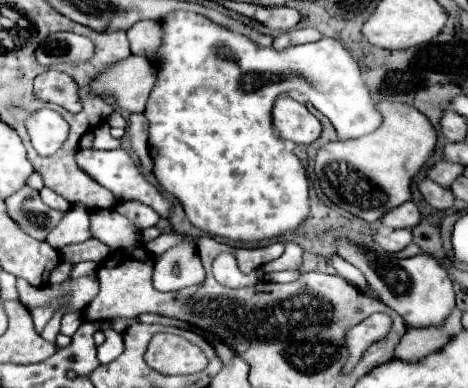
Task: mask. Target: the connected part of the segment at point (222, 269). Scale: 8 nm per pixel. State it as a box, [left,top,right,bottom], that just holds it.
[212,252,264,288]

